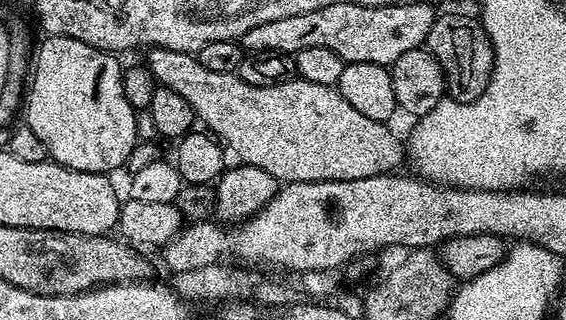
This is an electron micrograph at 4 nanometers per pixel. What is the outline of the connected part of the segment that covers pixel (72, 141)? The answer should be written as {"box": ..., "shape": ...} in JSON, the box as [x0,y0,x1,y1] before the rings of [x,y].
{"box":[24,36,140,174],"shape":[[[47,36],[45,40],[43,45],[41,42],[37,46],[32,57],[32,76],[24,97],[24,124],[36,131],[47,154],[58,164],[76,171],[113,174],[113,169],[125,166],[129,153],[140,140],[138,121],[134,118],[134,109],[122,86],[119,58],[88,43],[80,43],[80,39]]]}

